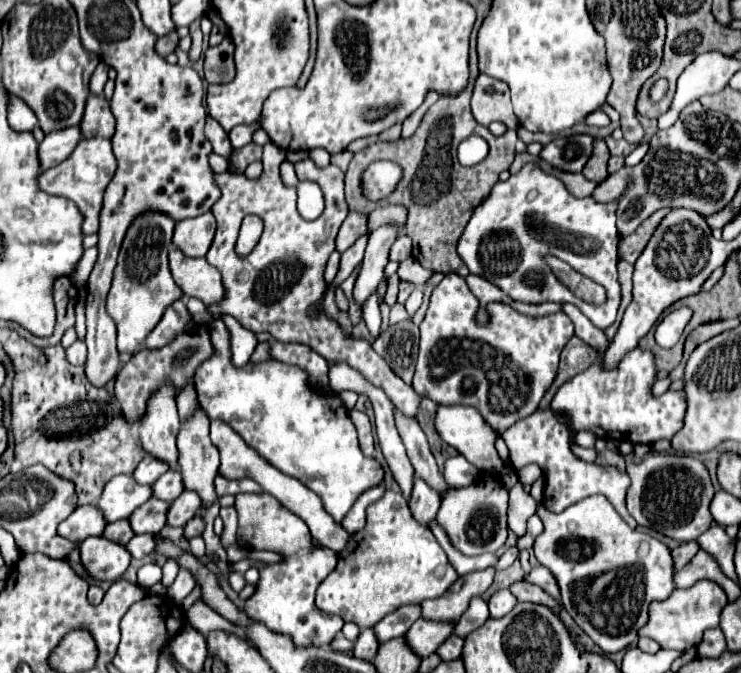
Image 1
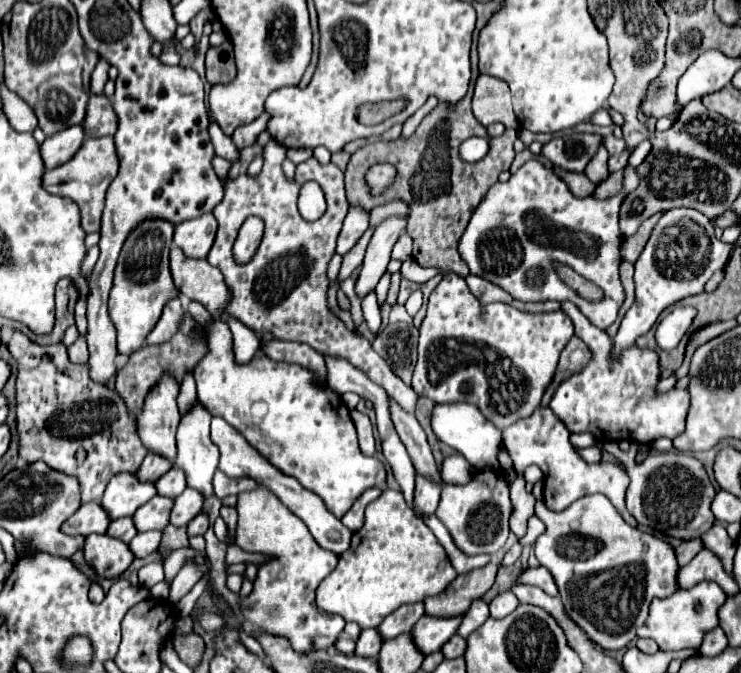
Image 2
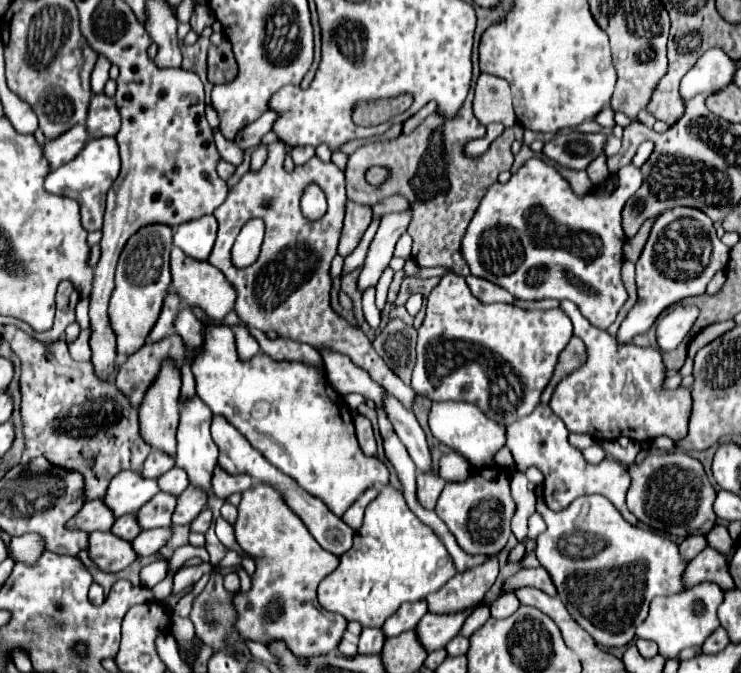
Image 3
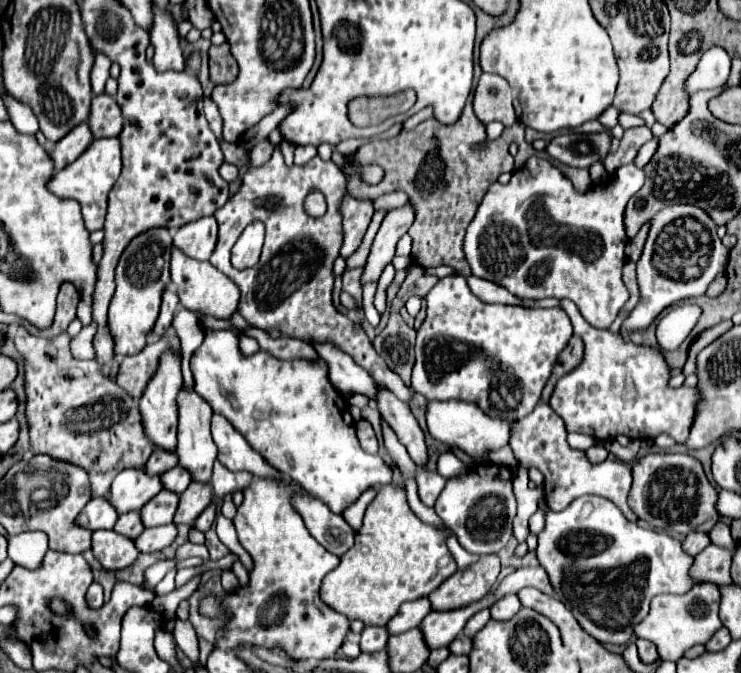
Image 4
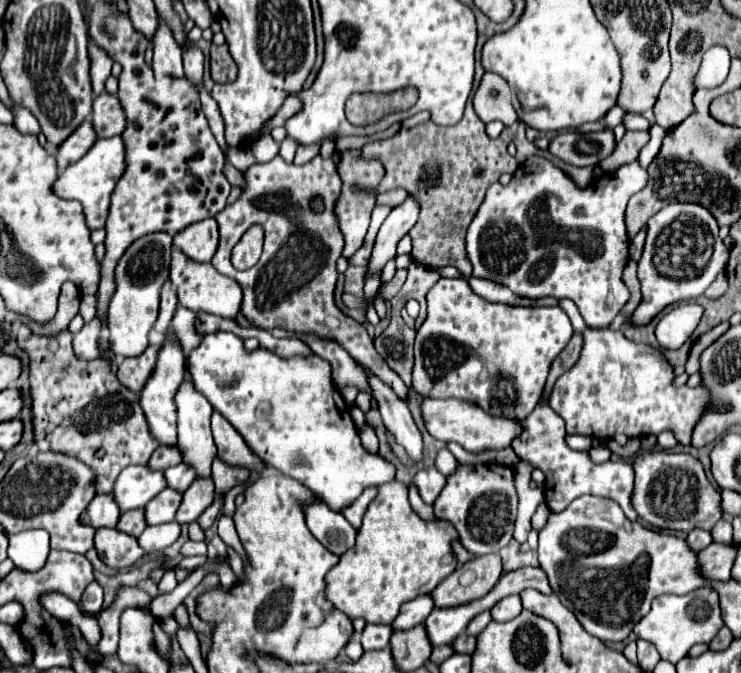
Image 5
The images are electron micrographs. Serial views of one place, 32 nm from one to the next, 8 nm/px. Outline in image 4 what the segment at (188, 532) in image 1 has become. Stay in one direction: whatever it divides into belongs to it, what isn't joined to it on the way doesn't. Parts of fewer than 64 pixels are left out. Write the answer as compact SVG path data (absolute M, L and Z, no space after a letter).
M210 504L198 518L196 518L196 522L192 524L196 530L200 530L200 532L206 532L210 526L212 526L212 522L214 522L214 512L216 512L216 508Z

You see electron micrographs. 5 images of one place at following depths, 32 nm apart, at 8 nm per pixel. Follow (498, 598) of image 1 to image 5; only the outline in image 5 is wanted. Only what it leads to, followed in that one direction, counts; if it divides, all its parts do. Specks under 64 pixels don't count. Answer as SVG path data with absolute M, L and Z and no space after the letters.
M508 596L508 598L502 598L500 602L496 602L492 606L492 620L496 622L508 622L512 618L516 618L522 610L522 602L520 602L520 596Z

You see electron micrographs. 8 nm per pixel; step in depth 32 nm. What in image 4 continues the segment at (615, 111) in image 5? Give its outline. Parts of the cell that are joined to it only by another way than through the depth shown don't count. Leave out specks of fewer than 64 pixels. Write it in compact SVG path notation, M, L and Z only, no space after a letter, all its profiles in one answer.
M606 108L602 114L600 114L600 118L598 118L598 122L604 126L604 128L614 128L616 124L618 124L618 114L620 114L620 110L616 110L616 108Z

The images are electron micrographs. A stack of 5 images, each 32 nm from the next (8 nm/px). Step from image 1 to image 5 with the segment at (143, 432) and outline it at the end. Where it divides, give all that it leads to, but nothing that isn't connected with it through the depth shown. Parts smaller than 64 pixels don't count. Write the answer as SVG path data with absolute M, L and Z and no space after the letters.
M166 334L166 342L164 342L164 348L160 350L156 368L154 368L152 376L148 378L144 392L140 394L140 406L144 410L148 430L150 430L152 438L162 446L176 446L176 404L174 404L174 396L176 396L176 390L180 388L182 382L184 382L182 346L174 334Z

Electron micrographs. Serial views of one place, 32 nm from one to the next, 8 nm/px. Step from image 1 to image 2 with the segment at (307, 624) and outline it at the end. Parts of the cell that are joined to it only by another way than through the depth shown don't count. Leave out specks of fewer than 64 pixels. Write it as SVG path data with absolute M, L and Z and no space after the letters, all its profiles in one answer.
M258 488L256 492L238 494L236 510L238 510L236 544L248 552L266 552L266 554L274 556L272 562L260 564L252 594L242 598L242 628L244 628L244 632L254 636L254 632L258 628L262 628L270 634L278 634L278 636L288 638L292 648L296 648L300 652L312 650L312 648L330 648L336 642L336 638L342 632L346 622L344 622L344 618L340 618L336 614L320 612L314 602L314 592L316 592L318 584L336 568L339 557L333 552L321 548L312 538L312 534L308 532L306 524L296 514L292 514L284 504L280 504L280 500L276 500L276 496L272 496L264 488Z

